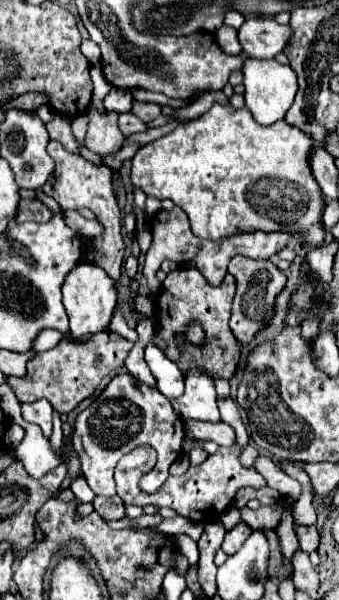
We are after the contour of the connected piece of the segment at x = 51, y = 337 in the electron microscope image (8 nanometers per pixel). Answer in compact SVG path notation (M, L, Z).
M43 330L39 332L39 336L35 338L35 350L37 352L43 352L43 350L49 350L49 348L55 348L55 344L63 338L65 334L59 332L59 330Z

